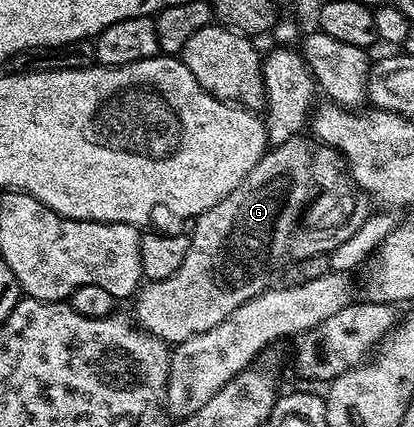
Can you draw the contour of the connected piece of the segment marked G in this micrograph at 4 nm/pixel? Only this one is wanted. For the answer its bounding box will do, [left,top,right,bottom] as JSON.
[134,135,346,343]

